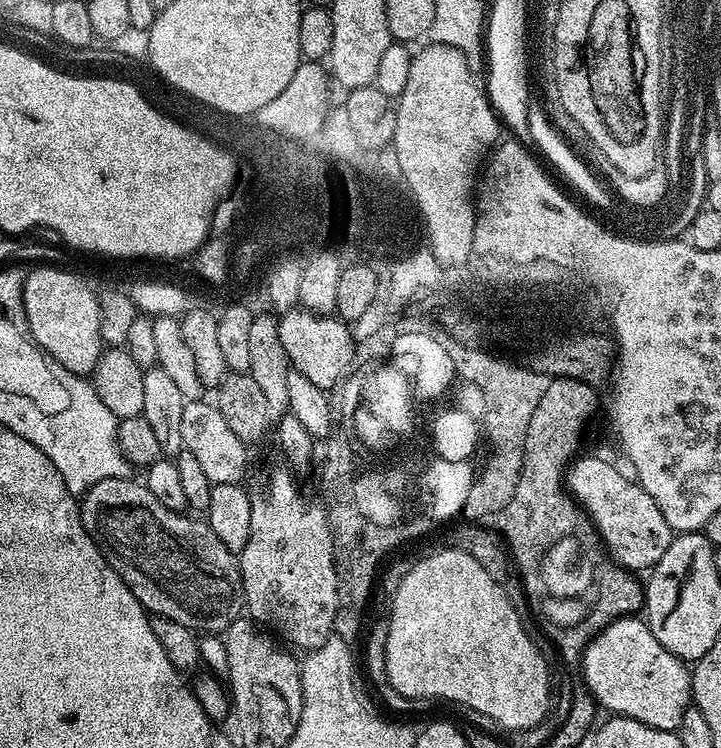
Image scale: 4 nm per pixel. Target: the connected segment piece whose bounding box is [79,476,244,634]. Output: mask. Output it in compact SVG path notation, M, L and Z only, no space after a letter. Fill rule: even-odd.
M123 476L106 478L88 488L79 501L80 521L86 534L90 534L100 553L108 560L108 565L115 570L118 578L122 578L122 582L126 582L145 612L173 619L200 634L224 634L242 616L244 587L240 581L237 553L226 550L218 534L214 534L203 519L162 506L147 486L139 479L132 479Z

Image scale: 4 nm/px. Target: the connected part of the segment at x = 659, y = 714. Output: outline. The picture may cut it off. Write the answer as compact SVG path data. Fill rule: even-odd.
M640 618L615 620L589 642L582 657L583 683L587 684L596 697L601 709L609 708L609 713L629 716L651 728L676 732L682 722L682 714L686 714L692 704L692 673L685 661L670 654L670 650L666 650L666 646L662 646L662 642L654 638L643 619L636 619Z

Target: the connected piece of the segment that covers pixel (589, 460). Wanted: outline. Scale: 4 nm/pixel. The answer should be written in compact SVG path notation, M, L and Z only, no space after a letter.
M583 456L573 459L566 473L566 487L600 531L609 556L636 574L643 568L655 568L674 535L666 518L662 518L662 510L658 510L658 502L635 479L627 480L610 461L600 456Z

